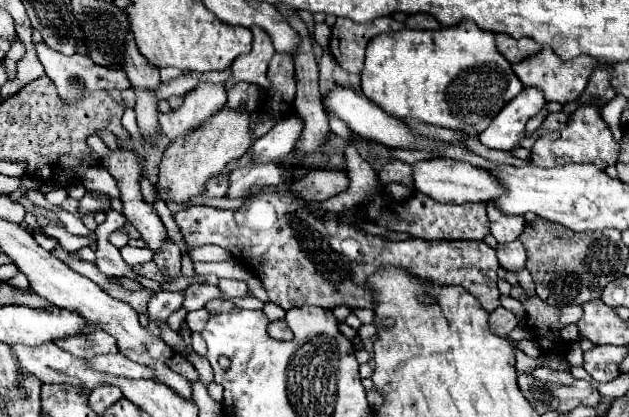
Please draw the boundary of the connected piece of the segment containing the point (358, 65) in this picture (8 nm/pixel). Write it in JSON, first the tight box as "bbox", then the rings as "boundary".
{"bbox":[330,17,396,73],"boundary":[[[378,17],[362,25],[352,23],[350,19],[338,19],[336,25],[332,27],[332,39],[330,39],[330,51],[334,59],[348,73],[360,73],[364,67],[364,51],[370,39],[384,31],[392,31],[394,23],[396,21],[390,17]]]}

